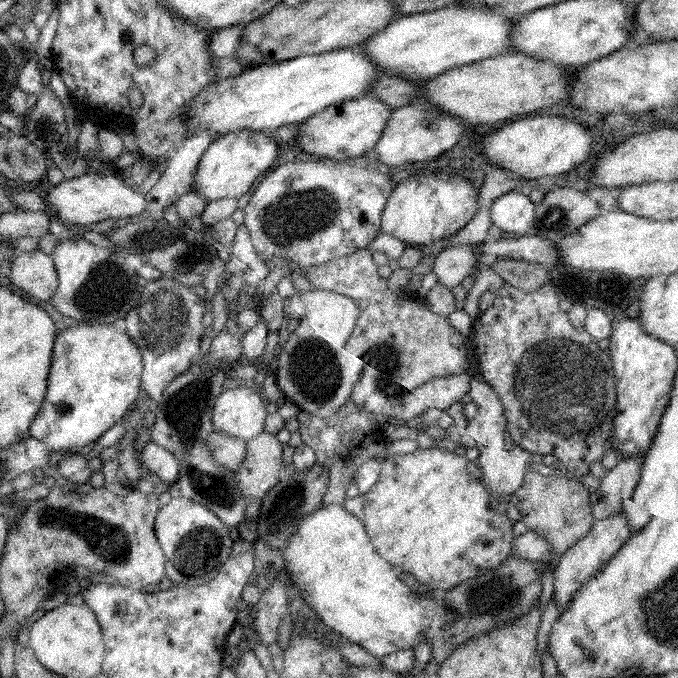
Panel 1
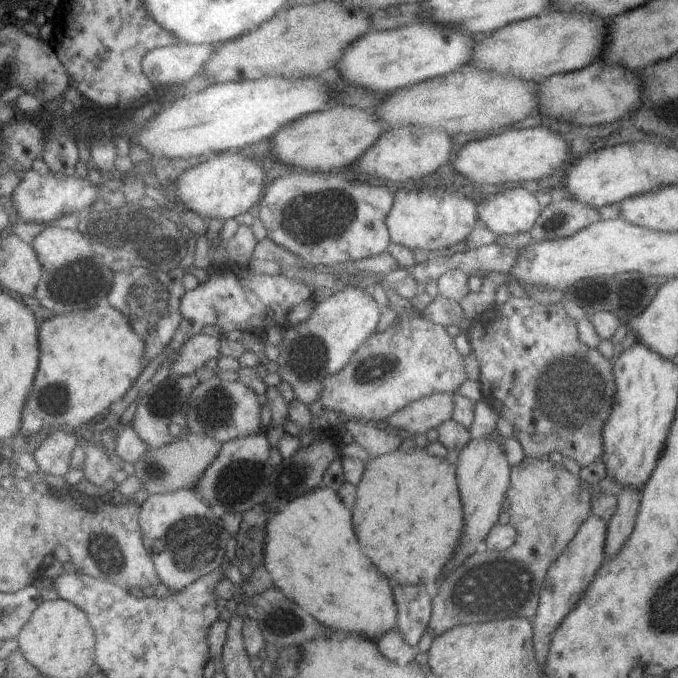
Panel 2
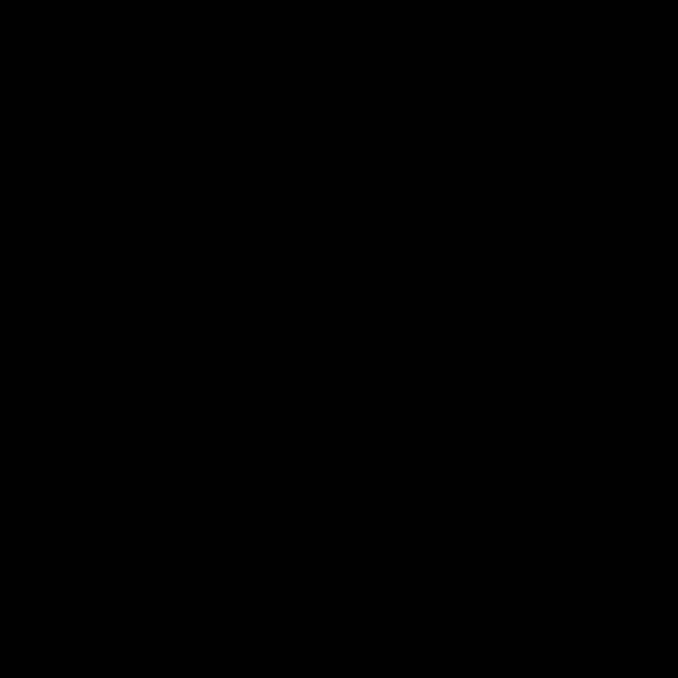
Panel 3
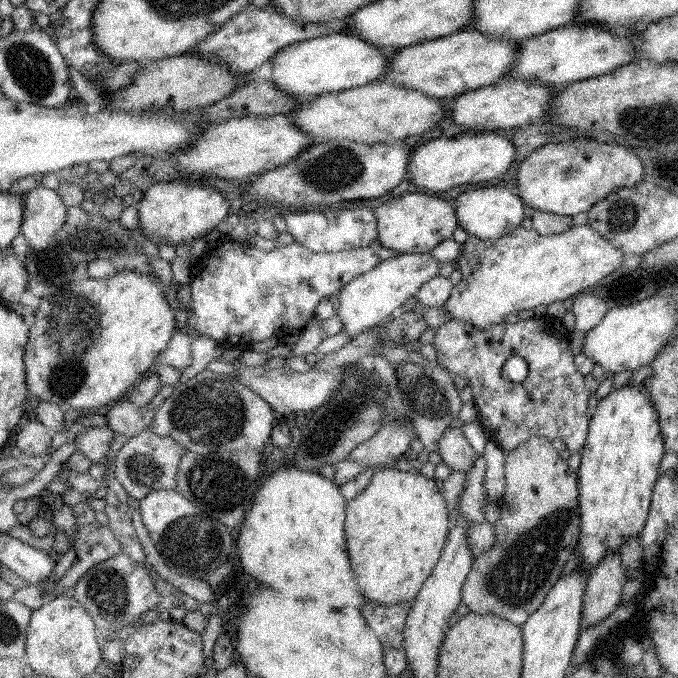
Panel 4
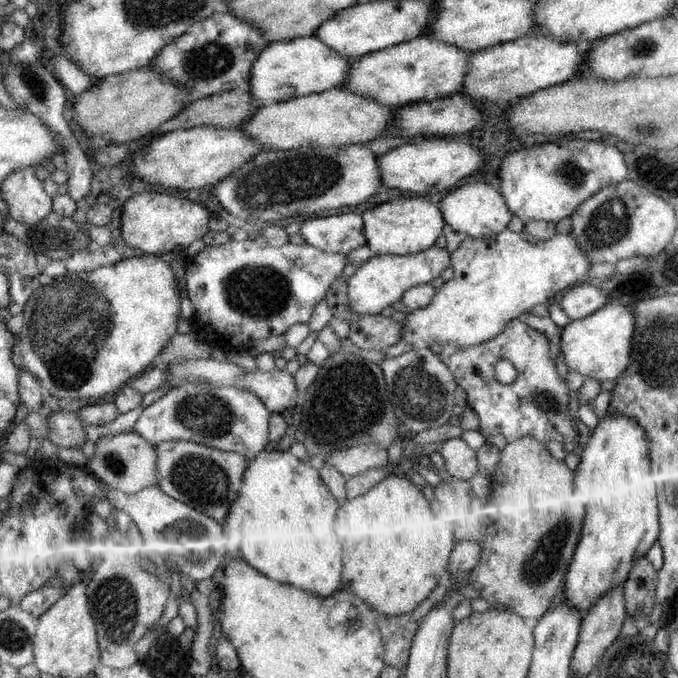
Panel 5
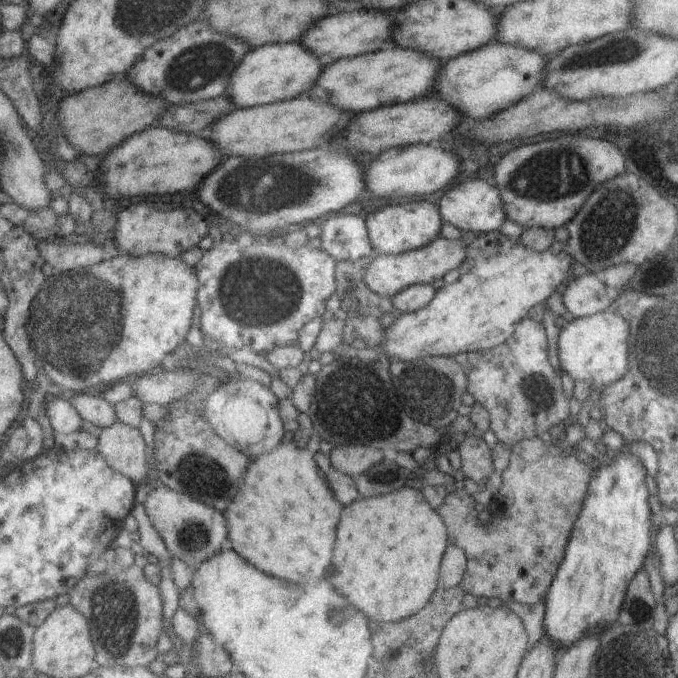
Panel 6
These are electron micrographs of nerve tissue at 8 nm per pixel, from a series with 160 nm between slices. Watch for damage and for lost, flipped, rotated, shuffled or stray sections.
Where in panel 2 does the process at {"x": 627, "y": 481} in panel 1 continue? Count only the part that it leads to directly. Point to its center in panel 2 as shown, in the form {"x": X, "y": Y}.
{"x": 620, "y": 525}

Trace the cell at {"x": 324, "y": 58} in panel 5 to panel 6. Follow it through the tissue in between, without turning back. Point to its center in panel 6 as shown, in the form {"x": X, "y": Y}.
{"x": 274, "y": 73}

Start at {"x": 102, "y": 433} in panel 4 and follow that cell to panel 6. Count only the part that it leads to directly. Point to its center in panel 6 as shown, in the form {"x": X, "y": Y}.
{"x": 64, "y": 418}

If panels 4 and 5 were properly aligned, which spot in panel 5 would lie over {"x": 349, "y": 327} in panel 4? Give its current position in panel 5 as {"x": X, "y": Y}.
{"x": 343, "y": 328}

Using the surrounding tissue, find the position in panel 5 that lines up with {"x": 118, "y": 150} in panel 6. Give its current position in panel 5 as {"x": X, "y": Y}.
{"x": 112, "y": 151}

